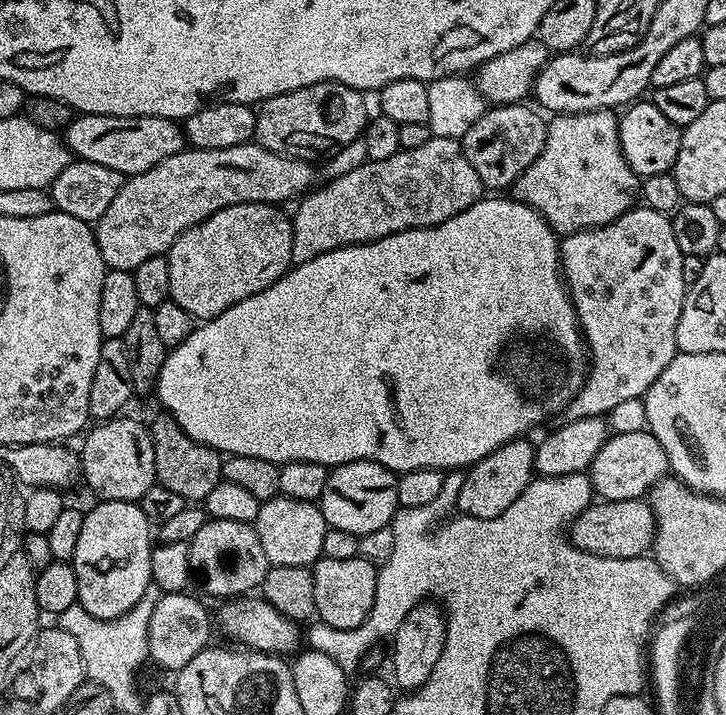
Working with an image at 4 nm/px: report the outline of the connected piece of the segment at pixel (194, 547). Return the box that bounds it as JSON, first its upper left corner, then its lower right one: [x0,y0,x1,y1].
[188,518,270,598]

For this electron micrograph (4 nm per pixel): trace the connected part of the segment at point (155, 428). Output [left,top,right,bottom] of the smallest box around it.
[150,414,222,502]

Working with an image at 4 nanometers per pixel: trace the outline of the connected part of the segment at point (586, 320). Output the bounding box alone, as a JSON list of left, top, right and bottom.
[558,206,686,420]

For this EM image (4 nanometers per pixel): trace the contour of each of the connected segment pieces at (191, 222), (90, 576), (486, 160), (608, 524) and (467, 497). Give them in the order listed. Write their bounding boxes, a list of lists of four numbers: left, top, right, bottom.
[[94,142,314,273],[70,500,154,620],[462,102,548,189],[570,499,656,560],[456,437,536,520]]

